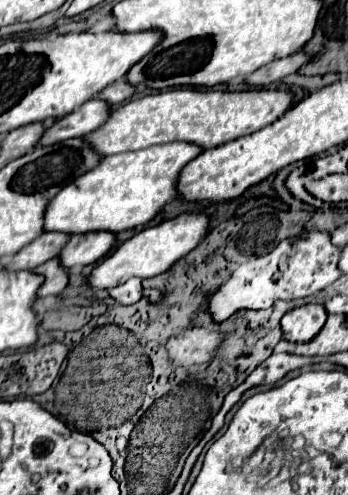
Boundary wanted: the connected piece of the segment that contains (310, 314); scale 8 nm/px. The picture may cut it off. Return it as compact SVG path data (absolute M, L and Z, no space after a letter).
M301 305L283 315L283 339L291 343L307 343L311 341L325 325L327 313L321 305Z

